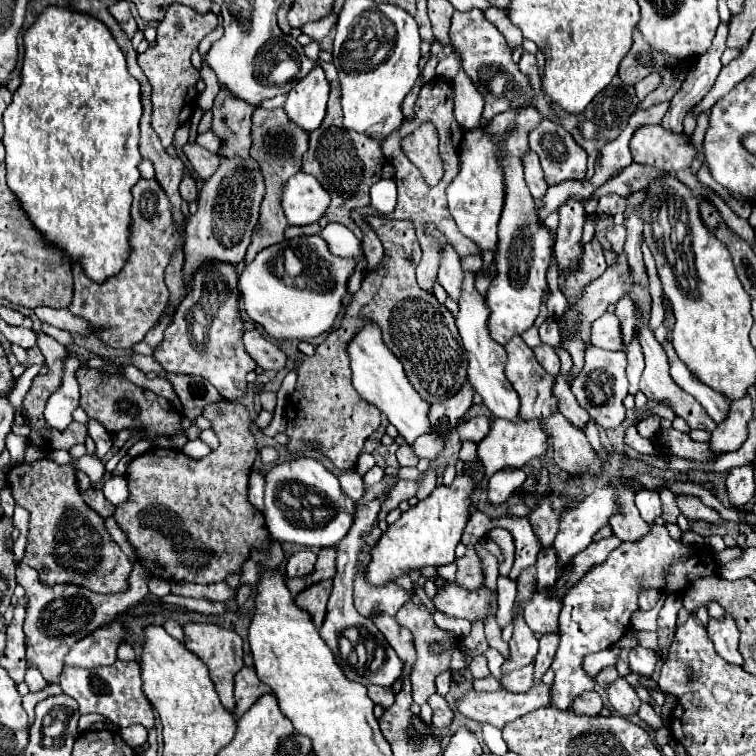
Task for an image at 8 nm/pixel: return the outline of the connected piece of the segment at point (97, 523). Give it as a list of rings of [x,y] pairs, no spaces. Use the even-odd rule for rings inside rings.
[[[51,458],[33,464],[23,462],[7,472],[7,486],[15,502],[31,512],[25,558],[21,562],[39,570],[39,580],[45,586],[77,584],[101,594],[123,592],[133,564],[113,542],[105,520],[83,502],[75,472],[73,464],[57,464]]]

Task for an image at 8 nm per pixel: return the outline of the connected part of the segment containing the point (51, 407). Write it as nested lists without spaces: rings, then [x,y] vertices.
[[[69,356],[65,362],[65,374],[63,374],[63,384],[59,390],[55,390],[45,406],[45,420],[49,426],[57,430],[65,430],[71,424],[71,412],[79,406],[79,384],[75,378],[77,368],[82,364],[75,358]]]

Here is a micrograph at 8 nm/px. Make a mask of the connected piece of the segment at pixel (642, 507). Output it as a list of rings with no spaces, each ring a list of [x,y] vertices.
[[[637,490],[635,492],[635,506],[641,514],[641,518],[649,524],[655,522],[655,518],[661,516],[661,502],[659,502],[659,494],[655,490]]]

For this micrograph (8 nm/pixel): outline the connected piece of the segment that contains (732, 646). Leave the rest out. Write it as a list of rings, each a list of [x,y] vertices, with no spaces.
[[[725,616],[725,620],[709,620],[709,626],[707,626],[707,632],[709,632],[709,638],[713,640],[715,644],[715,650],[717,654],[731,662],[731,664],[737,664],[737,666],[743,666],[743,656],[737,648],[737,626],[735,622]]]

